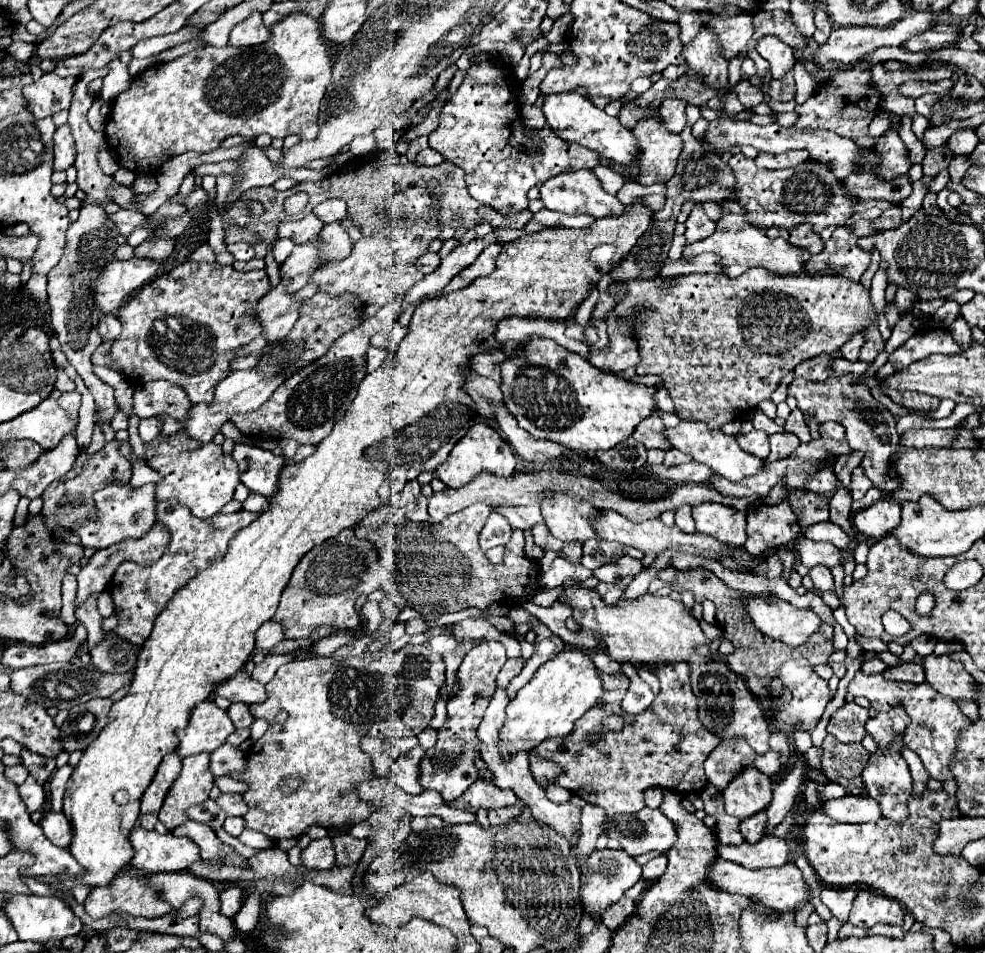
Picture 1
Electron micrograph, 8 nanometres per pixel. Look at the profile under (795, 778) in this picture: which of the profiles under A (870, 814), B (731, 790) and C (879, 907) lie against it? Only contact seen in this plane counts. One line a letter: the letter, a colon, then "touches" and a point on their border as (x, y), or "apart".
A: apart
B: touches (771, 796)
C: apart

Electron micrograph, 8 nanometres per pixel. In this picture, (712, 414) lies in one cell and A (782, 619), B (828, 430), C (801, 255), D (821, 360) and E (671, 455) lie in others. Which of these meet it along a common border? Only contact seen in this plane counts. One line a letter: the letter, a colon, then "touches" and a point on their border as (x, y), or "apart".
A: apart
B: apart
C: touches (764, 268)
D: touches (812, 357)
E: apart

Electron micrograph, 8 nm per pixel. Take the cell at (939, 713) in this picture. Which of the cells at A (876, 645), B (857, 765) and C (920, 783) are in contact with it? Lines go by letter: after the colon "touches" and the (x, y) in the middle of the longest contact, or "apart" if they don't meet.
A: apart
B: apart
C: touches (920, 759)

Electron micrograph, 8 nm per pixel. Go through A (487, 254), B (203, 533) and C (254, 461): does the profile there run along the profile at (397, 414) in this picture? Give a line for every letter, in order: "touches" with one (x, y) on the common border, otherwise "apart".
A: touches (478, 277)
B: touches (195, 576)
C: touches (277, 480)

